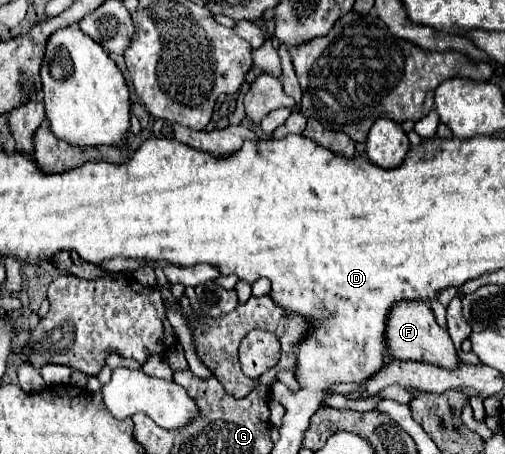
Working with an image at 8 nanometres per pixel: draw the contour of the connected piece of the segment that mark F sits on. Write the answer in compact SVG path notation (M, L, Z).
M412 300L412 302L396 302L388 314L386 320L386 346L388 354L396 360L420 360L420 362L432 362L438 366L458 366L458 354L454 348L454 342L450 334L440 328L434 320L434 314L424 300Z

